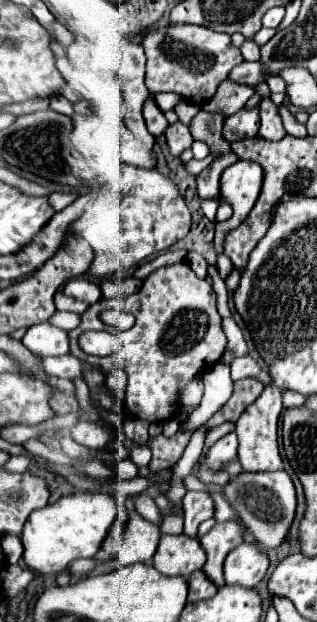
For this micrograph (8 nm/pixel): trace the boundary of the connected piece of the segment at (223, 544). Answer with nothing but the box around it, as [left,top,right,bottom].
[199,522,243,586]

